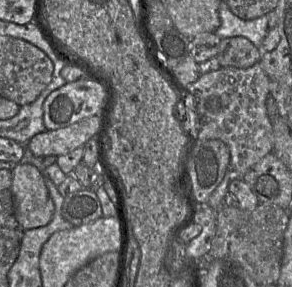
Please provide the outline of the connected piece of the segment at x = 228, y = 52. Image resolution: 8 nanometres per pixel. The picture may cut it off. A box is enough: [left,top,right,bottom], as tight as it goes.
[216,37,263,69]

